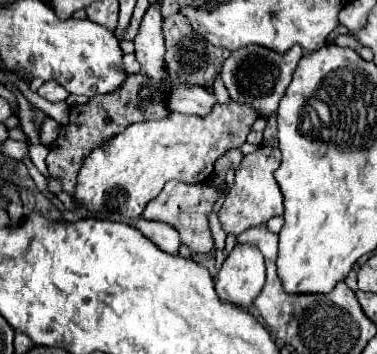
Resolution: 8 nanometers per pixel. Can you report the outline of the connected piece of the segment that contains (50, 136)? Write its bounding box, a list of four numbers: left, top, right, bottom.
[40,118,60,146]

